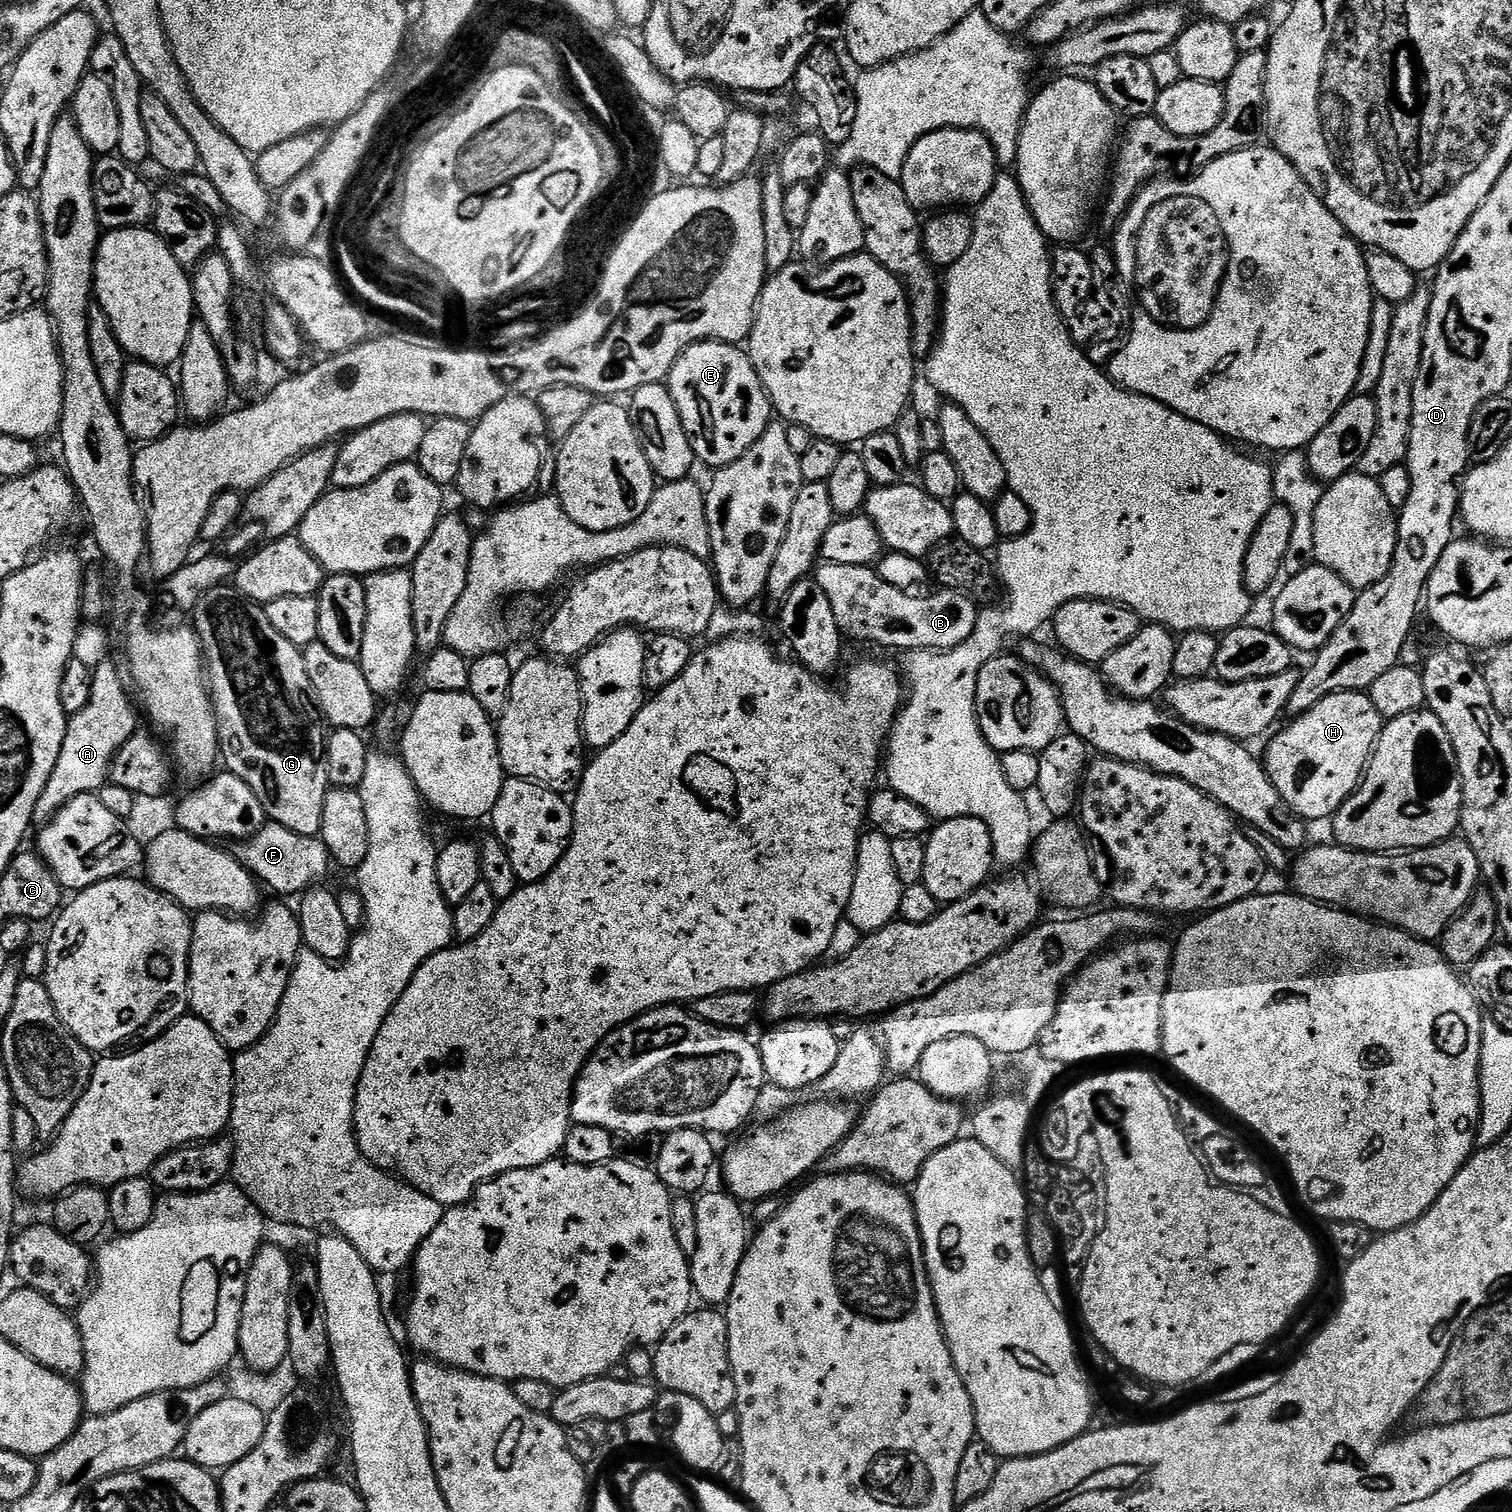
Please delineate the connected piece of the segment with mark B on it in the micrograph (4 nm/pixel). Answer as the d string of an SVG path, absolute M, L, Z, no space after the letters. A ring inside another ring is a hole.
M821 563L815 569L814 579L822 586L822 594L830 598L834 618L838 621L841 637L857 640L860 644L877 644L880 648L908 648L929 652L951 652L959 649L972 636L978 615L978 604L971 595L953 588L941 587L933 596L920 596L898 590L883 580L875 567L846 566L845 564Z

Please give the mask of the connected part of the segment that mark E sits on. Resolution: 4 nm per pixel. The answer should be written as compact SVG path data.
M702 340L689 344L677 355L674 366L668 372L666 387L678 406L692 453L701 465L709 464L712 470L725 468L730 462L742 458L742 454L746 454L746 450L750 450L750 446L762 438L774 416L772 402L754 370L752 359L743 347L732 342Z

